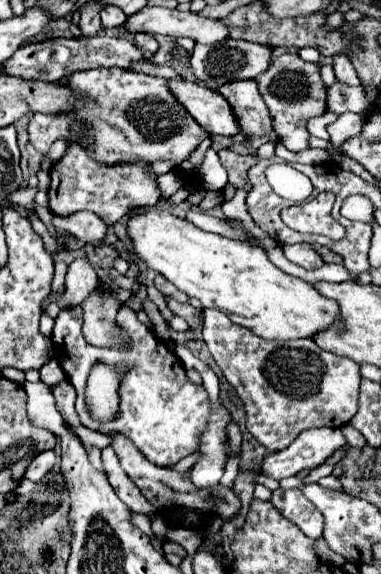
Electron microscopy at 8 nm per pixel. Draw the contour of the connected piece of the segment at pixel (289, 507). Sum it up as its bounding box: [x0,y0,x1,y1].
[271,489,323,539]

